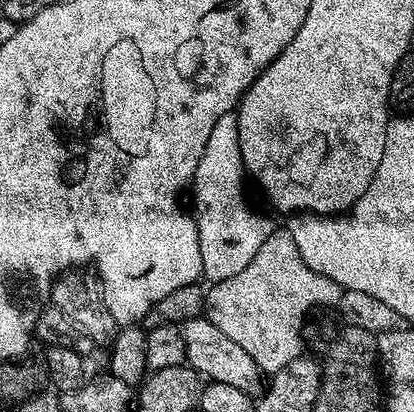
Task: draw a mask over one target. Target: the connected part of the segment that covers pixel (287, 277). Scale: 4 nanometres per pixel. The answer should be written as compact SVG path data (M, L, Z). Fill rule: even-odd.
M286 231L266 236L255 259L239 275L210 284L205 295L204 316L227 339L239 343L262 374L272 375L302 356L301 332L305 316L324 301L340 302L342 288L321 277L300 258L291 235Z

